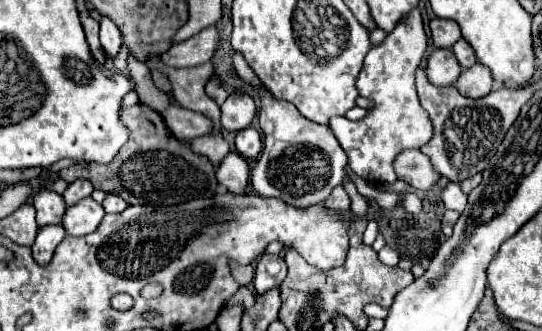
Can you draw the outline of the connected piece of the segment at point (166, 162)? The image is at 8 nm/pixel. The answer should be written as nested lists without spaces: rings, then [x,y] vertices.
[[[138,103],[122,109],[120,119],[130,131],[128,143],[122,147],[122,151],[118,151],[108,165],[78,163],[62,169],[58,175],[66,179],[66,183],[86,177],[96,189],[102,189],[104,193],[116,193],[128,205],[174,205],[214,195],[218,183],[210,161],[192,153],[186,145],[180,145],[180,141],[166,131],[160,113]]]

